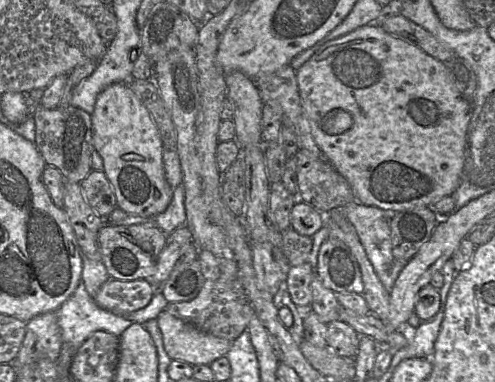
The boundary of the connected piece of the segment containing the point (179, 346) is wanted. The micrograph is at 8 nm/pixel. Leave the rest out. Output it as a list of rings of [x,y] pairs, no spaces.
[[[167,310],[158,315],[157,322],[169,357],[191,365],[210,365],[226,356],[233,342],[204,332]]]

